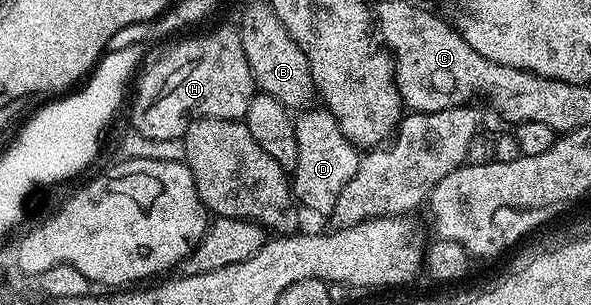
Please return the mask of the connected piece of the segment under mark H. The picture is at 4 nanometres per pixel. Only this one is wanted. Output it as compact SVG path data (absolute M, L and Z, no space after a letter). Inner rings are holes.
M234 25L219 26L208 34L175 42L159 51L149 62L150 60L144 65L145 70L140 71L135 103L131 106L130 125L137 132L141 132L141 136L149 136L152 140L173 140L182 138L189 124L198 118L246 119L249 100L257 93L257 87L249 68L249 60L245 60L241 36Z

